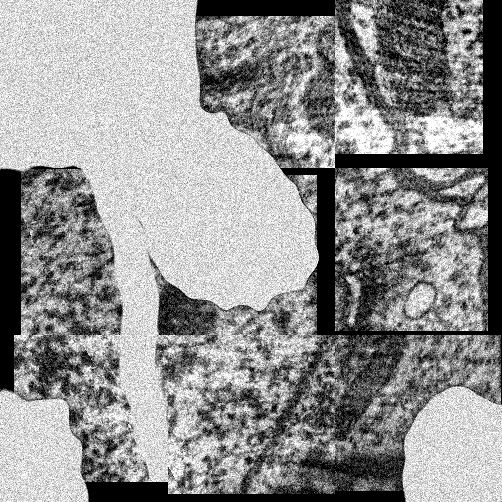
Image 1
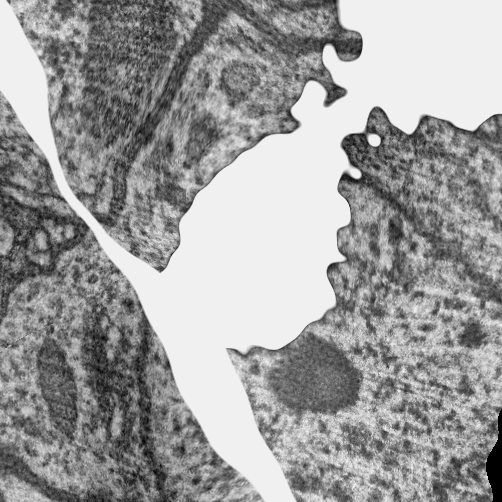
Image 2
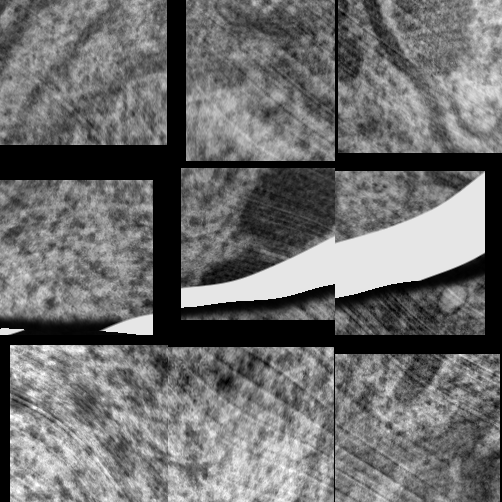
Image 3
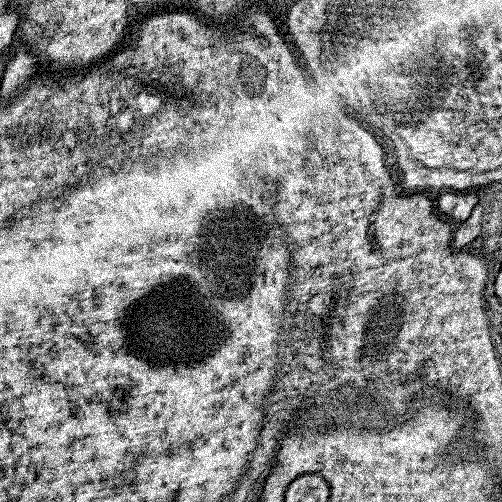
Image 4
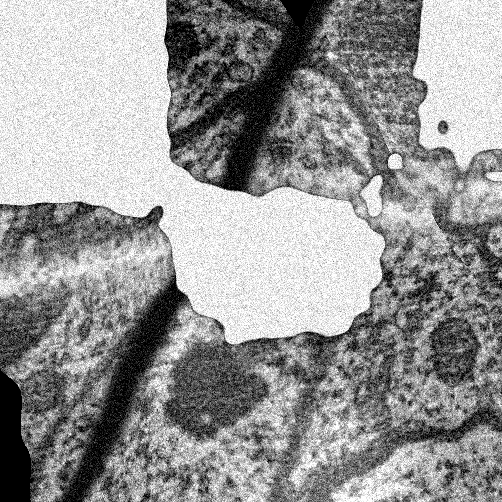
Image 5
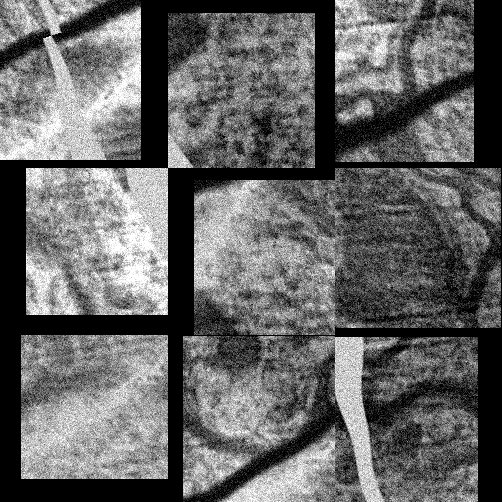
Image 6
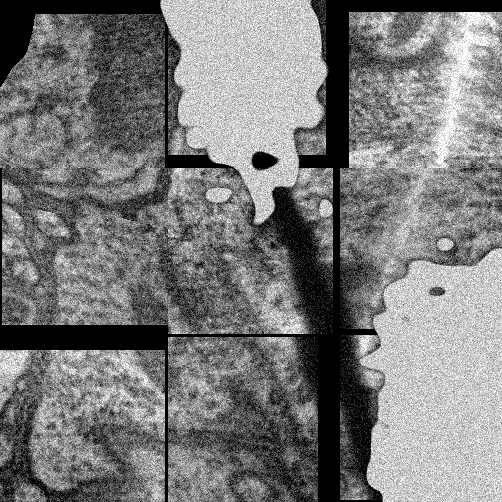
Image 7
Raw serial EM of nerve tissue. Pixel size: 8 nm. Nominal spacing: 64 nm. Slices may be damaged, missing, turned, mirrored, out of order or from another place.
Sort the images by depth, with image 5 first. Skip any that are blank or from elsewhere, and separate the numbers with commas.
5, 6, 4, 2, 7, 3, 1

